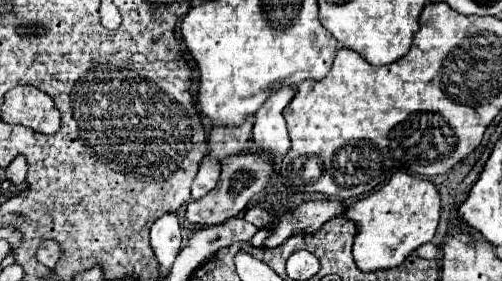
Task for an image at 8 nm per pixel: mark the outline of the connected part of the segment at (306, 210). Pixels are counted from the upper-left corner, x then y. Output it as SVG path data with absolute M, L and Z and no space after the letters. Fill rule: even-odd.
M308 201L276 221L274 235L264 243L264 247L276 247L296 233L312 233L320 229L328 219L336 215L340 217L344 209L344 203L340 201Z

